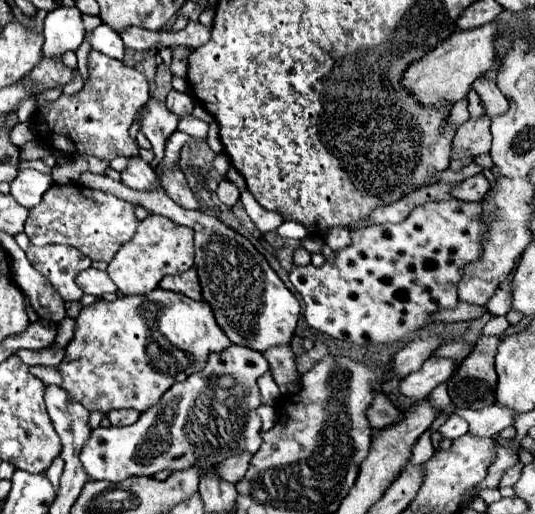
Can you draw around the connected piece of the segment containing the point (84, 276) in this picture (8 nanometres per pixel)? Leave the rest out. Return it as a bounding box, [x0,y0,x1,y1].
[74,268,118,298]

